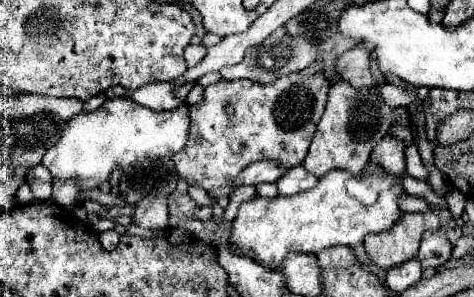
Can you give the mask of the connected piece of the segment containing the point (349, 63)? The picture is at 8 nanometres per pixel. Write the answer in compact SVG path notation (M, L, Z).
M364 46L344 52L338 58L336 72L342 80L350 82L354 88L372 88L378 84L376 76L372 74L370 52Z

